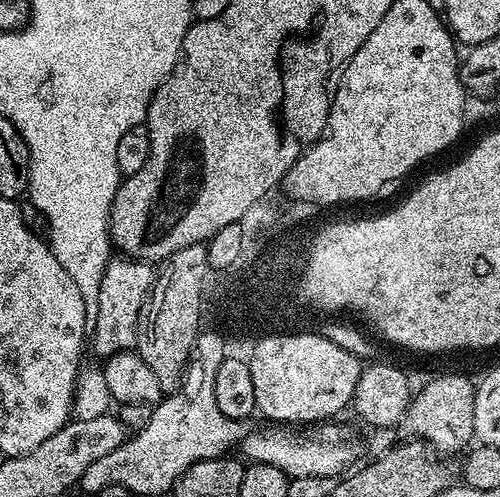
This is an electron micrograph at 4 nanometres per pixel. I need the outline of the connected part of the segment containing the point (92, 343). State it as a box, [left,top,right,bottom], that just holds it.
[89,254,153,358]

